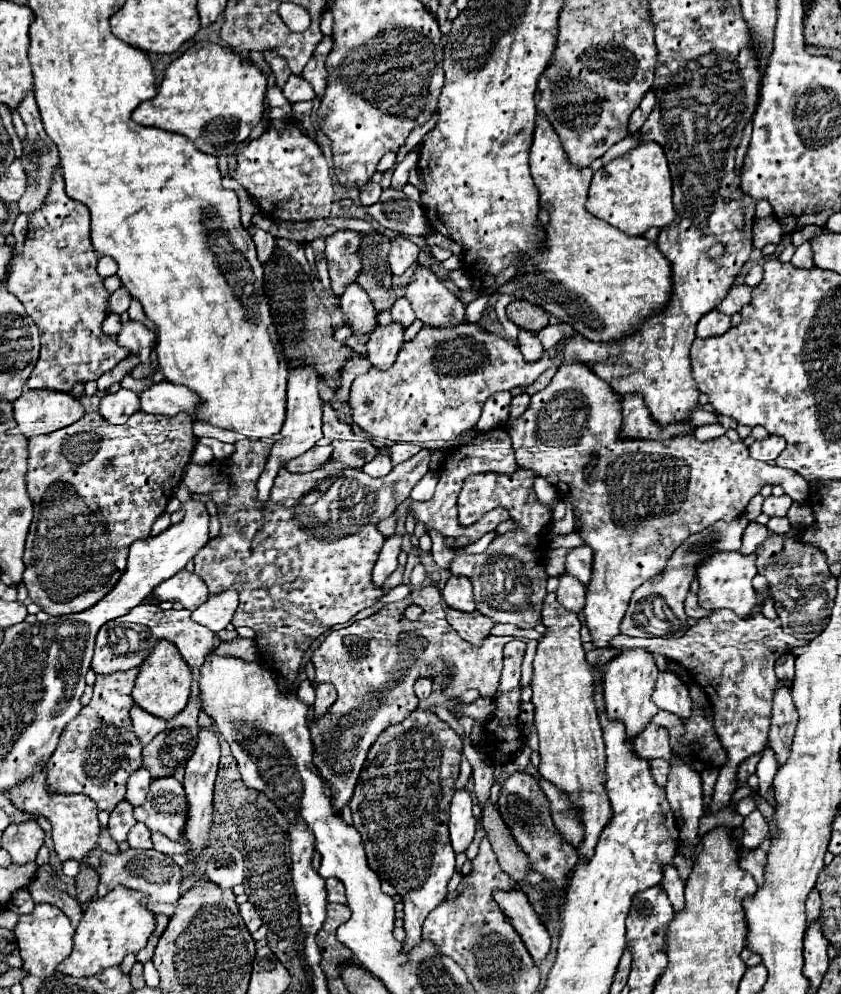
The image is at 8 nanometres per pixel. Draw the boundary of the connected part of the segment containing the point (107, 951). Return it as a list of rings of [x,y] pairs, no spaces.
[[[116,887],[106,897],[98,897],[88,903],[74,935],[74,949],[70,957],[56,967],[56,971],[70,977],[92,977],[108,967],[120,965],[128,953],[144,949],[150,933],[154,931],[154,915],[140,903],[142,899],[144,893]]]

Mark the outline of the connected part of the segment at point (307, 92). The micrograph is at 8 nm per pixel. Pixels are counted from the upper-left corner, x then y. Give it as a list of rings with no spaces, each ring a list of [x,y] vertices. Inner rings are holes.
[[[292,75],[286,85],[282,87],[284,91],[284,97],[290,101],[290,103],[298,103],[298,101],[312,101],[316,95],[312,91],[312,87],[308,85],[308,81],[304,81],[302,77],[298,75]]]

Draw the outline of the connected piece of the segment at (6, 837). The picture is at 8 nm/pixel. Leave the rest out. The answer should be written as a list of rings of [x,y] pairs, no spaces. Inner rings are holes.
[[[36,821],[10,823],[2,835],[2,847],[12,855],[12,861],[18,865],[32,863],[42,845],[44,831]]]

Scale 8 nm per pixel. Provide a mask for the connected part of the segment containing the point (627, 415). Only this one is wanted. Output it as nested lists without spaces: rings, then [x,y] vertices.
[[[622,395],[622,429],[618,435],[620,439],[664,441],[682,435],[694,435],[694,427],[690,423],[672,423],[668,427],[660,427],[644,405],[642,395]]]

